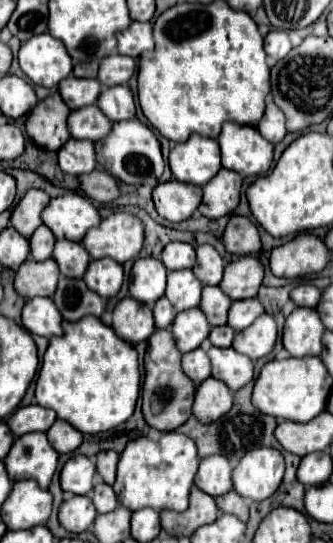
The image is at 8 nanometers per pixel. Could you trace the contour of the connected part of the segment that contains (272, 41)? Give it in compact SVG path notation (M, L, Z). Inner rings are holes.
M272 30L266 38L264 38L264 52L268 58L272 58L270 62L278 62L282 60L288 52L292 50L292 44L288 40L288 34L282 30Z

